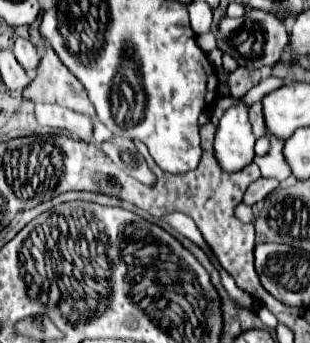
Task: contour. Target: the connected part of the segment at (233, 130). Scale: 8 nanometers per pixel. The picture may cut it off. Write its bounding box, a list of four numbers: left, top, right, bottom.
[214,104,254,174]

